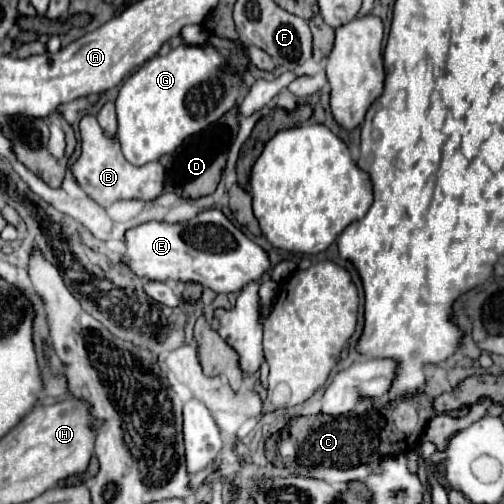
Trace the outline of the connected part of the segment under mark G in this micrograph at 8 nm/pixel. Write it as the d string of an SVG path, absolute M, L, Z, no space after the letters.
M178 45L168 55L148 59L140 69L136 69L120 87L120 95L116 99L118 113L118 139L122 145L124 157L132 165L146 165L150 161L158 161L166 153L174 153L182 141L210 123L218 121L224 113L236 107L246 95L250 87L244 81L240 71L230 71L226 57L210 45Z

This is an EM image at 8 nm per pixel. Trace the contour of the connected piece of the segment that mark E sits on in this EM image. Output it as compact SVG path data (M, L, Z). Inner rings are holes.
M206 209L178 225L150 221L130 229L126 233L126 263L136 275L152 281L196 281L216 293L242 291L250 281L260 281L270 269L268 253L236 229L218 209Z

